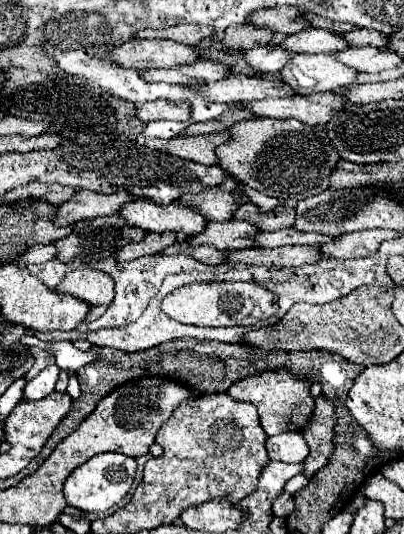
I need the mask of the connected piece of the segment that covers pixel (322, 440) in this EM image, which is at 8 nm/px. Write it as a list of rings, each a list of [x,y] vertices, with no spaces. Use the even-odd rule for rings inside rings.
[[[322,395],[316,397],[316,405],[312,411],[312,419],[306,421],[304,429],[300,429],[300,433],[304,435],[308,447],[310,447],[310,455],[304,459],[304,471],[302,475],[312,477],[312,473],[316,473],[320,467],[326,465],[330,453],[332,453],[332,437],[334,437],[334,405],[324,399]]]

